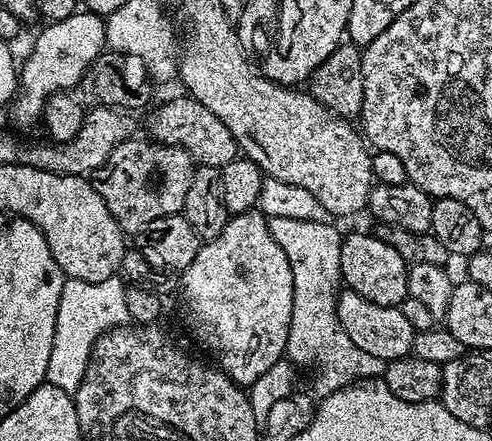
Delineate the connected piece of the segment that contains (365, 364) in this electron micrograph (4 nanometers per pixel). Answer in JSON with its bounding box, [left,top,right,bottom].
[267,217,387,399]

